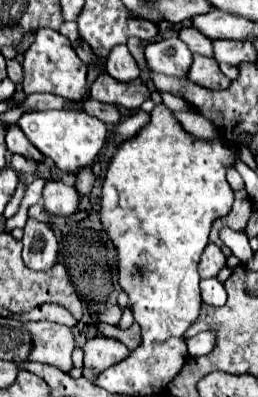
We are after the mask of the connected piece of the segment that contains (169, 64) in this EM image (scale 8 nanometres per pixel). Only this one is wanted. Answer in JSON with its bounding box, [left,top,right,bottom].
[144,36,192,76]

